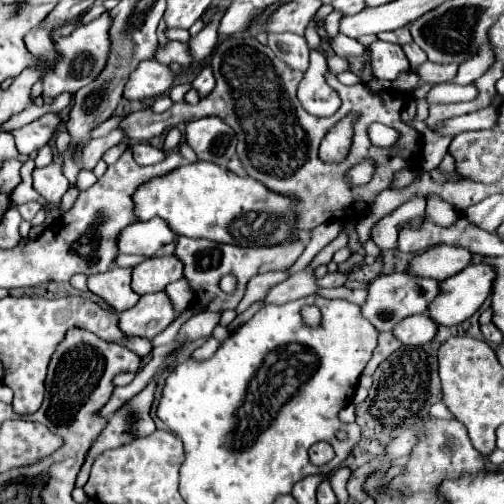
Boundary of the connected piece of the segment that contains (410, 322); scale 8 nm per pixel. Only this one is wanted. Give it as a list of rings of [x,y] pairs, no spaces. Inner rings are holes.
[[[415,315],[415,317],[407,317],[403,319],[403,323],[399,323],[399,327],[395,327],[395,337],[403,343],[403,345],[425,345],[429,341],[433,341],[433,337],[437,335],[439,325],[429,317],[429,315]]]

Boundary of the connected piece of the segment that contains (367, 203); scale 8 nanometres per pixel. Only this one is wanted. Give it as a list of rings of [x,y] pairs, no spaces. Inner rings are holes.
[[[253,33],[225,37],[211,55],[211,67],[217,71],[217,85],[213,93],[207,95],[207,99],[201,99],[197,105],[189,105],[185,101],[175,103],[161,115],[153,113],[151,109],[135,111],[119,123],[125,137],[131,141],[149,141],[153,137],[161,137],[171,127],[177,127],[181,123],[189,123],[211,115],[225,119],[225,123],[239,137],[237,155],[241,159],[243,169],[249,173],[249,177],[261,181],[265,187],[271,187],[273,191],[279,191],[283,195],[297,197],[299,199],[297,227],[305,231],[311,231],[317,225],[331,219],[355,217],[355,215],[345,215],[349,207],[353,207],[357,213],[367,211],[375,203],[375,197],[383,189],[389,189],[397,171],[415,169],[415,167],[417,171],[421,169],[421,163],[419,163],[421,159],[417,157],[421,151],[421,133],[401,123],[399,115],[401,115],[405,97],[399,91],[387,89],[381,93],[373,93],[369,87],[363,87],[363,83],[347,87],[347,85],[341,85],[333,73],[327,73],[325,75],[327,83],[339,93],[343,103],[339,111],[331,117],[321,119],[321,117],[309,115],[307,111],[303,111],[297,99],[299,71],[285,65],[267,45],[261,45],[253,37]],[[349,113],[359,115],[355,121],[351,149],[337,167],[329,167],[329,163],[319,159],[319,143],[325,137],[325,133]],[[375,121],[395,127],[399,133],[399,139],[395,143],[395,167],[391,165],[391,159],[393,159],[391,149],[373,147],[373,143],[367,137],[367,127]],[[365,157],[371,157],[377,161],[375,177],[363,187],[347,185],[345,171]]]

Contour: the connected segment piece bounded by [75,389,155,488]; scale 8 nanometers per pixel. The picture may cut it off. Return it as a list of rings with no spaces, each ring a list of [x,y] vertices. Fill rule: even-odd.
[[[143,389],[139,395],[135,395],[129,403],[125,403],[115,415],[107,419],[107,427],[91,447],[79,475],[76,479],[76,487],[83,488],[85,481],[89,479],[91,465],[97,455],[101,455],[107,449],[121,447],[125,443],[131,443],[135,437],[145,437],[155,431],[155,423],[149,415],[151,403],[153,403],[155,389]]]

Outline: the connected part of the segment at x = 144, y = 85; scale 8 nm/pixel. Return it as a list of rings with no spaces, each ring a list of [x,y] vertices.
[[[155,59],[141,61],[139,67],[129,75],[123,97],[129,101],[155,99],[163,95],[167,89],[171,89],[173,81],[175,77],[167,65],[161,65]]]

